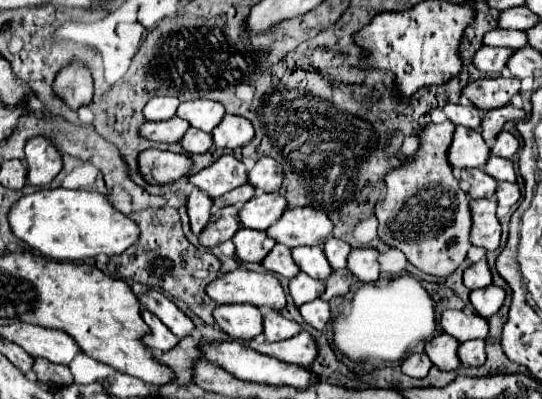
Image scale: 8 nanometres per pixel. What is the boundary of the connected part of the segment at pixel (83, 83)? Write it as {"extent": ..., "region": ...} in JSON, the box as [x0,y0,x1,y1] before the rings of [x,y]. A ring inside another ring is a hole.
{"extent":[53,62,93,110],"region":[[[69,62],[55,76],[53,90],[73,110],[89,104],[93,98],[93,78],[89,68],[83,62]]]}

